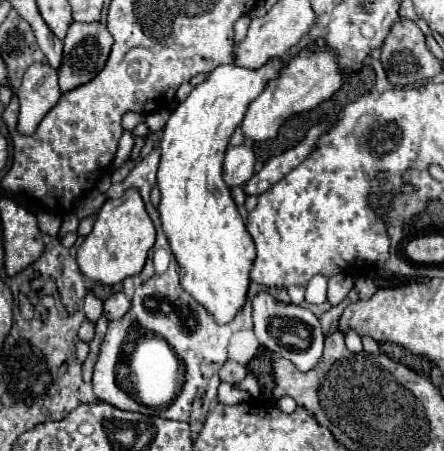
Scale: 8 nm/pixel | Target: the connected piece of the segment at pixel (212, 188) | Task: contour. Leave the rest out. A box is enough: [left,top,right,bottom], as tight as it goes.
[157,60,283,324]

